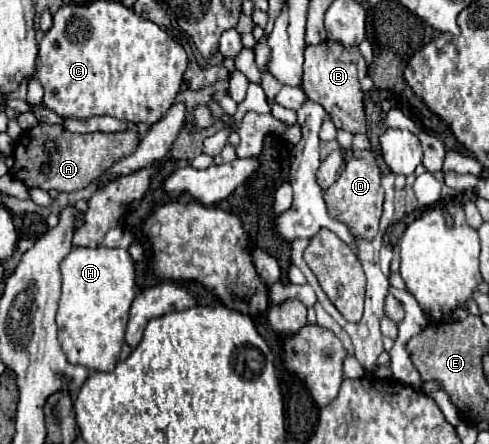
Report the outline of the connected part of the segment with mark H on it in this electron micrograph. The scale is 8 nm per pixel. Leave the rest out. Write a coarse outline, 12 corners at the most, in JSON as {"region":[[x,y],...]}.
{"region":[[121,248],[61,262],[59,344],[71,364],[117,364],[135,268]]}

